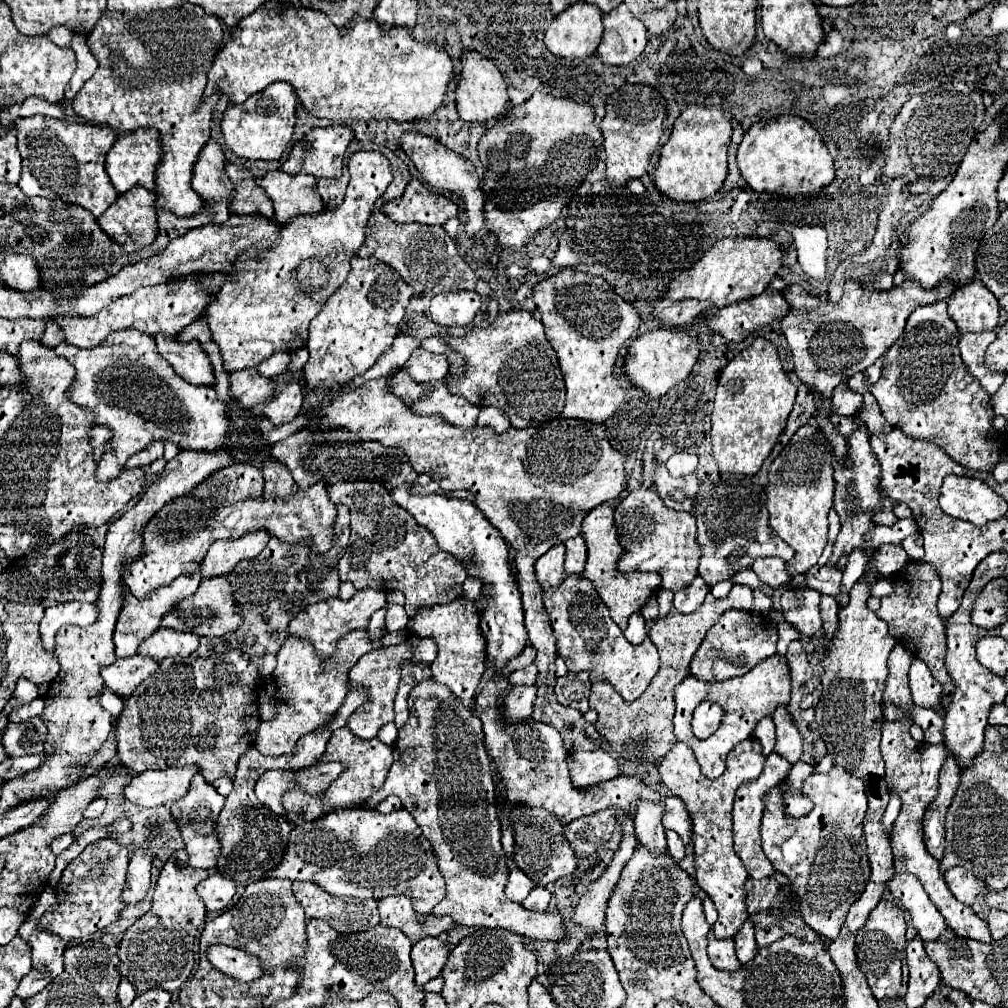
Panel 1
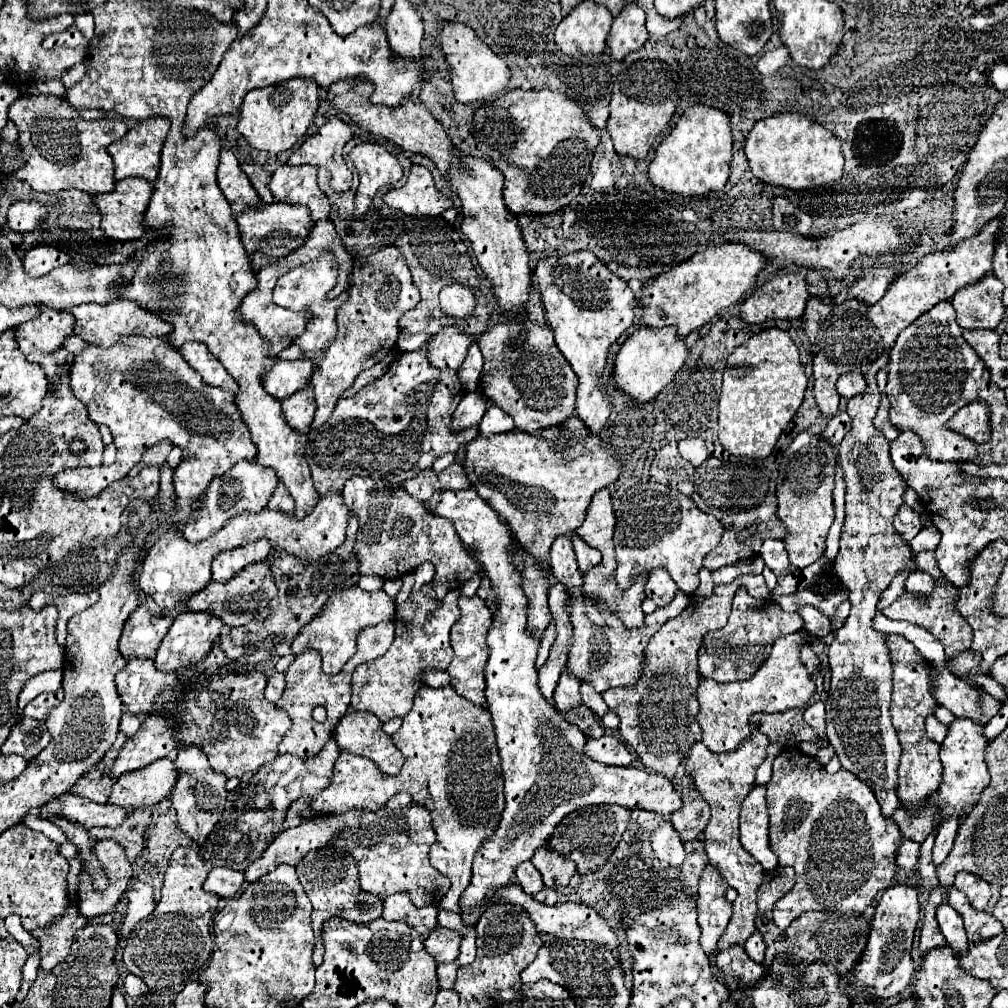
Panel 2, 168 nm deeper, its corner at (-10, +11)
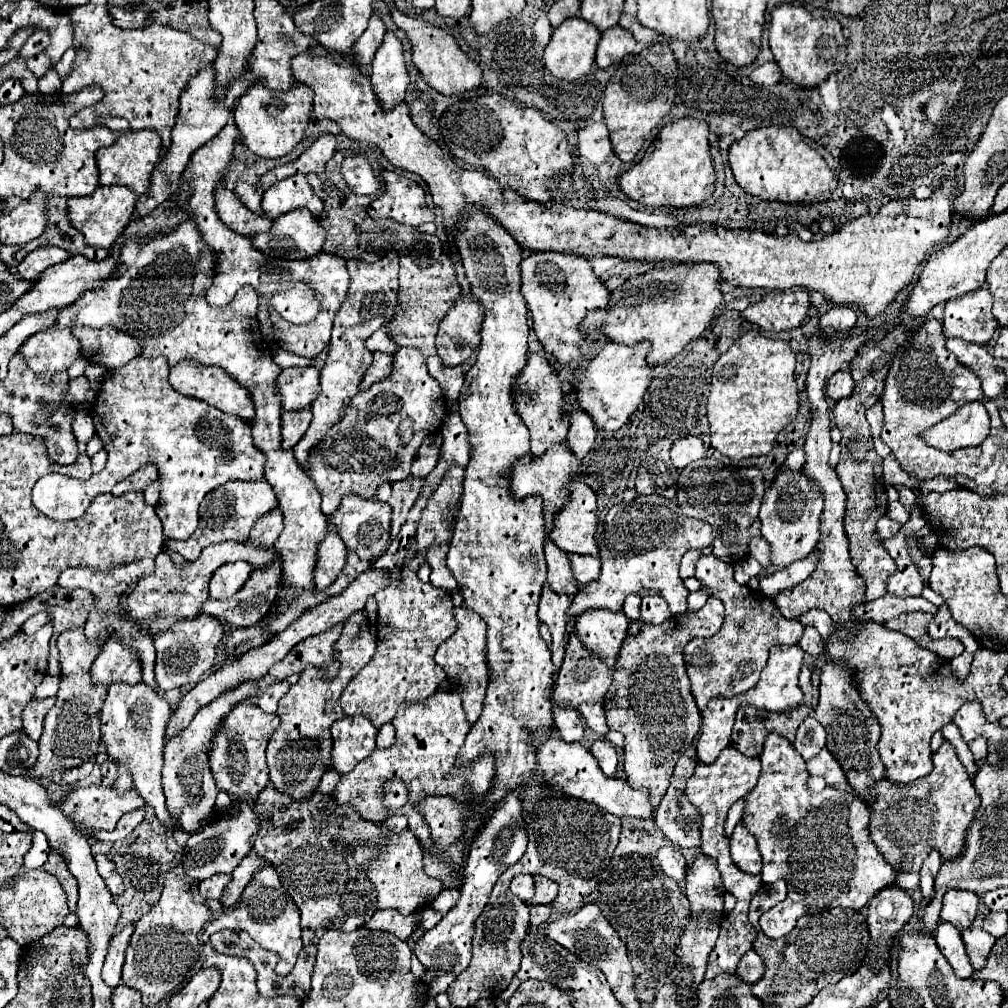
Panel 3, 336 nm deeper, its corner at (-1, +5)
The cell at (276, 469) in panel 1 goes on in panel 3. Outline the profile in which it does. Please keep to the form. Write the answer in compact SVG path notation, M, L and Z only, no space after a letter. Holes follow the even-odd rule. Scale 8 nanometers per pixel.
M277 508L277 510L271 510L269 514L265 514L263 518L257 520L255 528L251 530L249 540L253 542L253 546L273 548L273 544L279 538L281 530L283 530L283 518L281 518L281 512Z

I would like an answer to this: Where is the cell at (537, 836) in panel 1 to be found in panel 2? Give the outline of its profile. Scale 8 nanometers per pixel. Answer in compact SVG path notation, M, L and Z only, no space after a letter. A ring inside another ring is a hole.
M546 846L538 848L538 852L534 852L530 862L538 868L548 888L564 888L570 882L570 878L576 874L572 860L558 856L558 852L550 852L550 848Z

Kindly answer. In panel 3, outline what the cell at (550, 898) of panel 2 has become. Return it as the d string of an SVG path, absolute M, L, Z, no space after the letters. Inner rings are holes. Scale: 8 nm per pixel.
M529 906L531 908L531 924L533 926L541 926L545 922L549 922L551 918L551 906Z

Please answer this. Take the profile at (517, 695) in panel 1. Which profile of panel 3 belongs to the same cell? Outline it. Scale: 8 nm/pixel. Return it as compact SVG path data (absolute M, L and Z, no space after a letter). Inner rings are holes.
M549 584L543 586L541 602L539 602L539 620L549 626L551 636L553 636L551 654L553 654L555 672L561 668L563 654L565 654L565 626L567 626L567 610L569 610L569 606L571 606L569 596L557 594Z

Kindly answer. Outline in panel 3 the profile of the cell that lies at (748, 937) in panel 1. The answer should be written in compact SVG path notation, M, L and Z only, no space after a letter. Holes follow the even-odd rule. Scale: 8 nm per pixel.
M749 950L749 952L741 958L741 962L739 962L737 978L741 978L741 980L747 982L747 984L753 984L753 982L757 982L763 974L765 974L765 964L763 964L761 956L757 956L755 950Z

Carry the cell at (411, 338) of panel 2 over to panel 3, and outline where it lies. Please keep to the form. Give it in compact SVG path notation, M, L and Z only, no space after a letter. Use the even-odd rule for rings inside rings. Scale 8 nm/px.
M383 328L377 330L373 336L369 336L369 338L367 338L367 348L369 348L369 350L383 350L383 352L391 352L391 354L397 350L395 342L393 342L393 340L389 340L389 336L385 334L385 330L383 330Z

